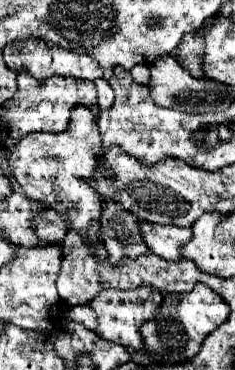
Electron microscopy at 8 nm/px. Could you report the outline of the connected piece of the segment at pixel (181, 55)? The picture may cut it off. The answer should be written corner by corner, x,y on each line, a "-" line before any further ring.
198,29
194,33
186,33
182,37
182,41
176,47
176,53
172,55
180,67
184,67
192,77
200,79
204,77
204,69
202,69
202,53
204,53
204,31

